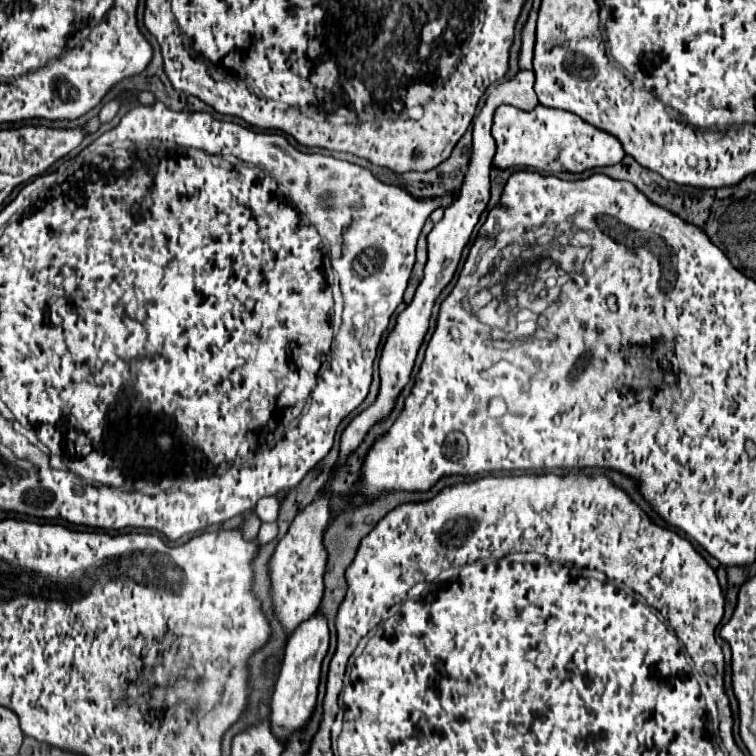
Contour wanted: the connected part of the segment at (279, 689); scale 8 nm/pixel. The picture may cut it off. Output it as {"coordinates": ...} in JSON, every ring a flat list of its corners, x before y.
{"coordinates":[[313,615,311,619,303,621,301,627,297,627,287,641,281,673,271,697,273,731,283,743,289,739,293,731,301,729,313,713,317,701,317,685,321,677,321,661,327,649,329,649,329,629,327,629,327,621,321,615]]}

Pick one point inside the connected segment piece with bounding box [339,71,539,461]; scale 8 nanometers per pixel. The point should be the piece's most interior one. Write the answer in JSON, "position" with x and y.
{"position":[448,237]}

